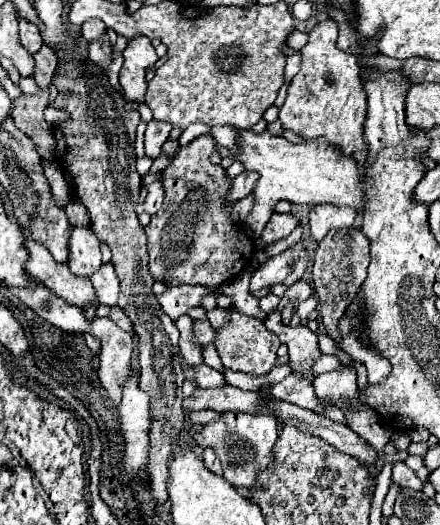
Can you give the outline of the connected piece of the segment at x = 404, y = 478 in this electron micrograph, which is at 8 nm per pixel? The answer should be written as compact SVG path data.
M404 461L394 463L392 481L394 481L396 485L400 485L400 487L410 487L410 489L414 489L414 491L418 491L418 489L422 491L422 487L424 487L424 481L420 481L420 479L416 477L416 473L414 473L410 467L404 465Z

